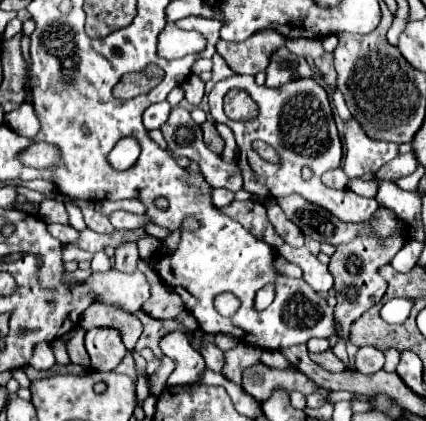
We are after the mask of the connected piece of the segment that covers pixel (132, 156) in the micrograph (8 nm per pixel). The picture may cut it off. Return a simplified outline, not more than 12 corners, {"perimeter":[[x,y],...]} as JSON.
{"perimeter":[[122,138],[108,154],[114,170],[128,170],[140,154],[134,138]]}

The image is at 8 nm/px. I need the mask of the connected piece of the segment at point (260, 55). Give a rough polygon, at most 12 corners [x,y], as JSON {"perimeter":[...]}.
{"perimeter":[[256,32],[216,50],[236,74],[258,74],[284,42],[278,32]]}

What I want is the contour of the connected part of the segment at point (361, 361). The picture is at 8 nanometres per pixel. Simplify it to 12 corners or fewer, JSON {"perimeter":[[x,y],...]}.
{"perimeter":[[366,346],[356,352],[356,370],[374,374],[384,366],[384,354]]}

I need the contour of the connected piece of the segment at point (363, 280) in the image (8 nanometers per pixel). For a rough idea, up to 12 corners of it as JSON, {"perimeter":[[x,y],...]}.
{"perimeter":[[360,236],[330,258],[334,312],[342,326],[332,350],[350,370],[350,324],[380,302],[378,268],[404,246],[398,236]]}

